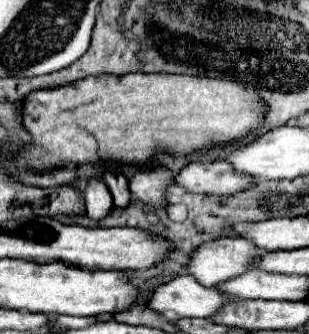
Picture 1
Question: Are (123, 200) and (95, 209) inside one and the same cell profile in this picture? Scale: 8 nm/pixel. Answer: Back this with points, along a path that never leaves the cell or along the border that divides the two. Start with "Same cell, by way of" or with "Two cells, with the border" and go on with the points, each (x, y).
Two cells, with the border (101, 176), (103, 182), (107, 185), (109, 192), (111, 192), (114, 207)

